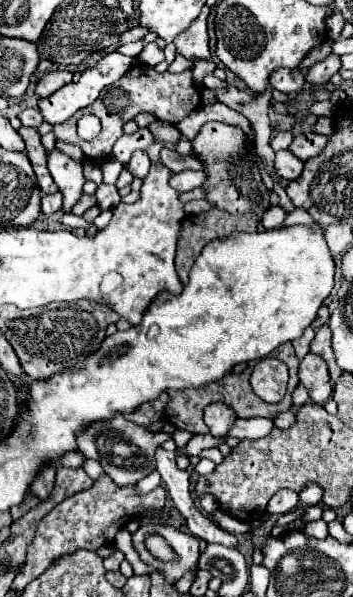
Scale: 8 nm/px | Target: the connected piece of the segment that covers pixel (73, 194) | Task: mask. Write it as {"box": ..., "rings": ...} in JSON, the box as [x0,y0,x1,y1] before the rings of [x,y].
{"box":[47,148,87,212],"rings":[[[53,148],[47,154],[49,172],[55,184],[59,186],[59,192],[63,194],[63,212],[69,212],[81,198],[81,188],[85,184],[85,178],[83,178],[85,160],[87,160],[85,156],[81,160],[73,160],[57,148]]]}

